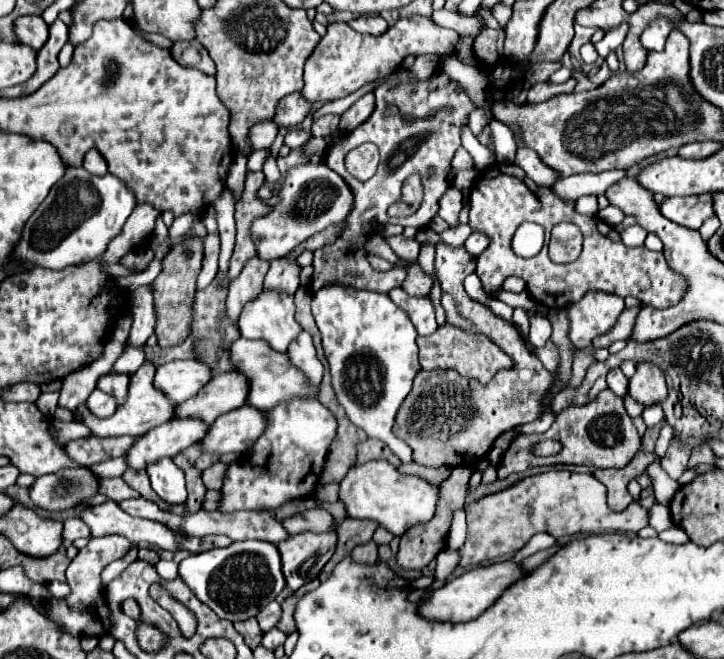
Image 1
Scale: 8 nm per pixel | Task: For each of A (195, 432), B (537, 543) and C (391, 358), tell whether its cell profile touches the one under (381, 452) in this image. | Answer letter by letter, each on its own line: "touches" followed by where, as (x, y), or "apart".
A: apart
B: apart
C: touches (389, 447)

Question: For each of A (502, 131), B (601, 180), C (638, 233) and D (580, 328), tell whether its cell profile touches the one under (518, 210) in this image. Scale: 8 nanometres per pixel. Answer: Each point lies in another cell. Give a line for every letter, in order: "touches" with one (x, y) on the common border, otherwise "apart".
A: touches (505, 162)
B: touches (559, 196)
C: touches (627, 245)
D: touches (597, 290)

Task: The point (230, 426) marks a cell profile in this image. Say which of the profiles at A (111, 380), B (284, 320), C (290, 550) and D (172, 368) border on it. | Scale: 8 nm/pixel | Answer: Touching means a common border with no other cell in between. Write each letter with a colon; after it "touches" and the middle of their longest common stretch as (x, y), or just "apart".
A: apart
B: apart
C: apart
D: apart

